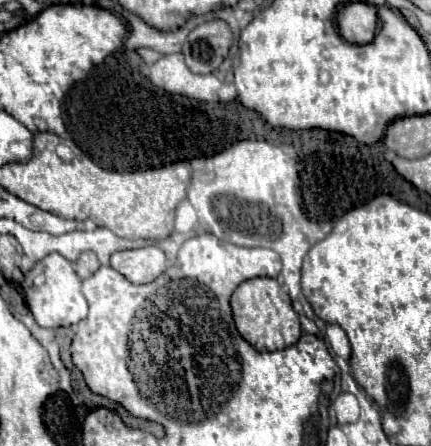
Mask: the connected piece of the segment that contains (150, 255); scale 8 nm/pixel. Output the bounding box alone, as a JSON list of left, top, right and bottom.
[111,246,167,284]

